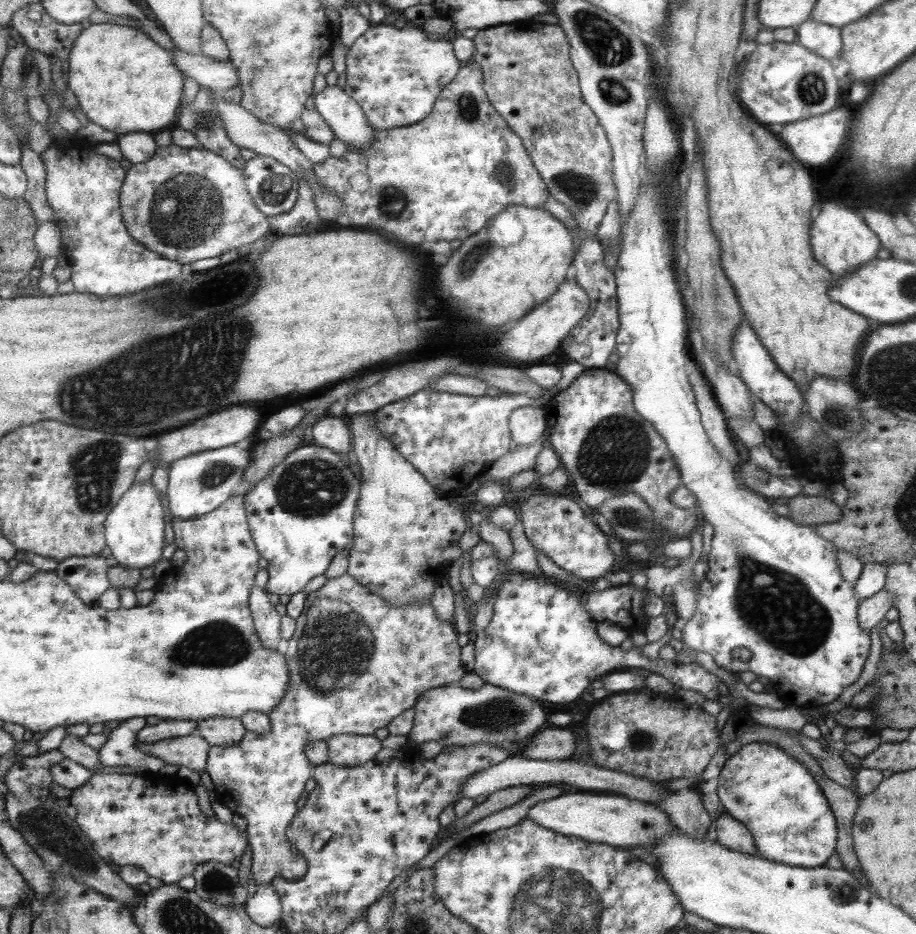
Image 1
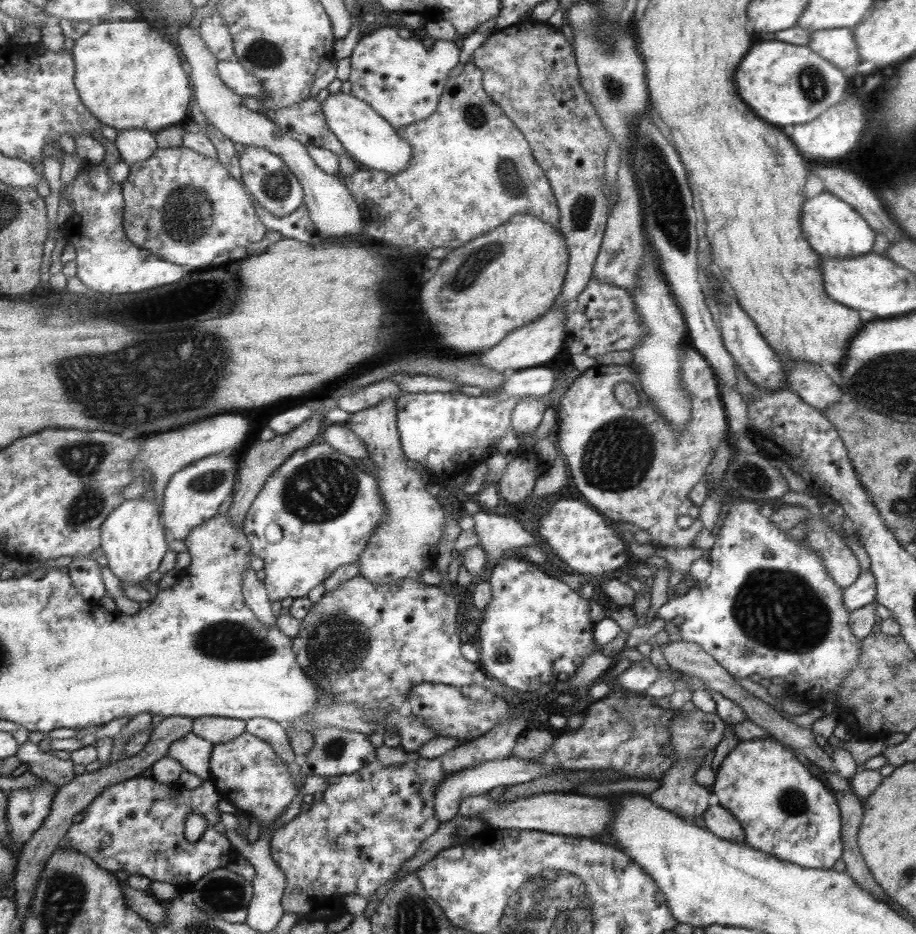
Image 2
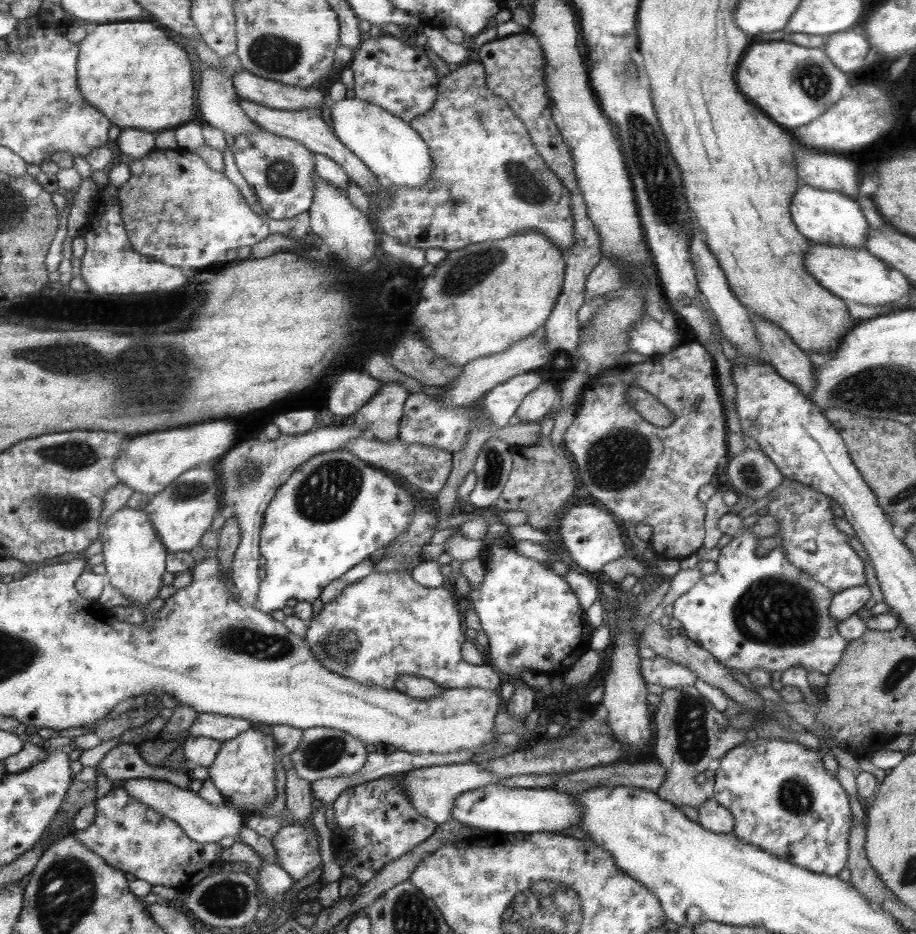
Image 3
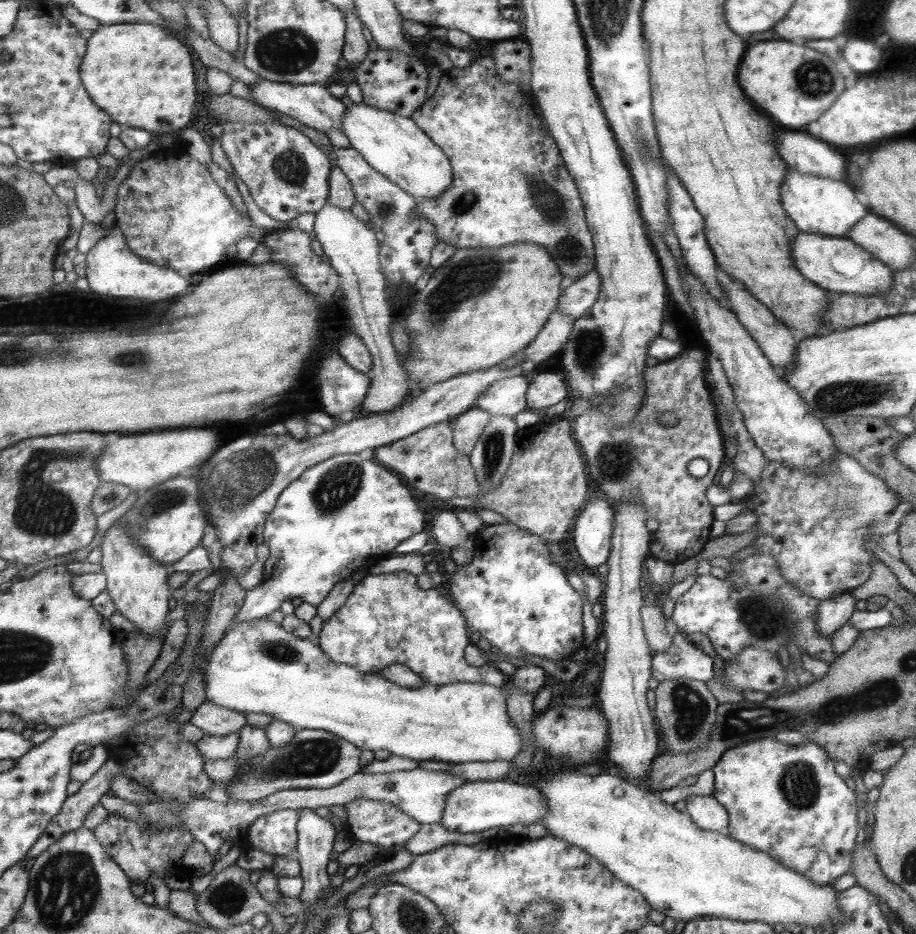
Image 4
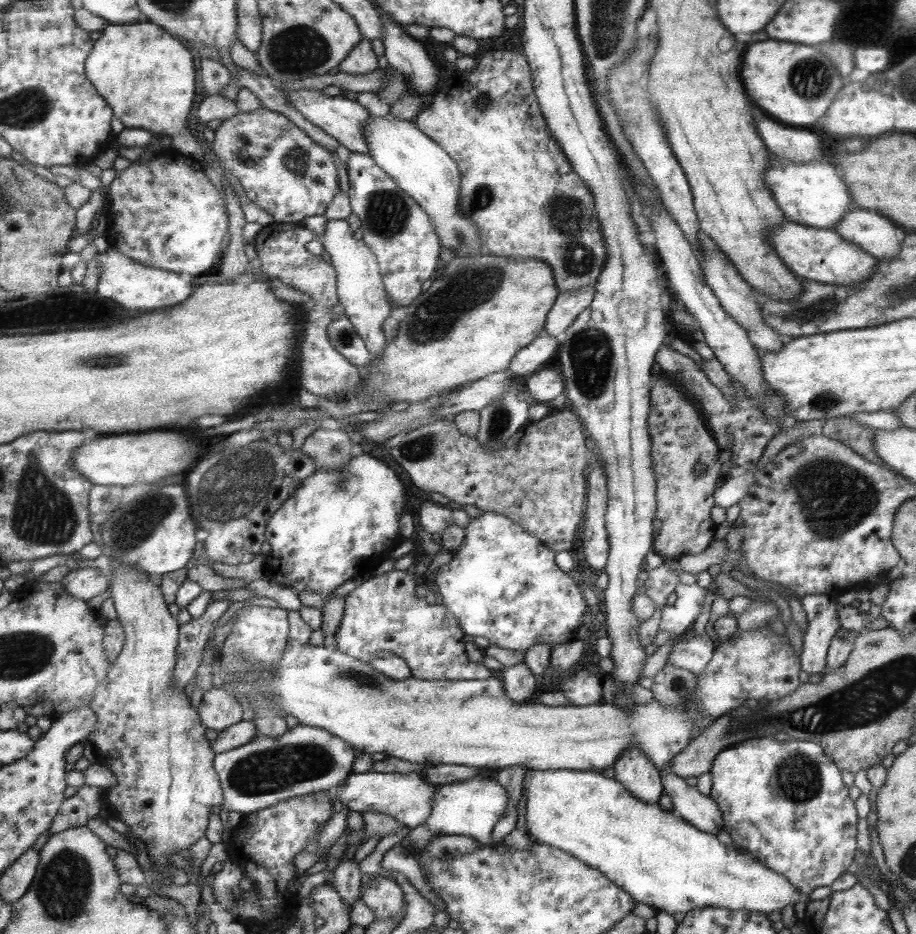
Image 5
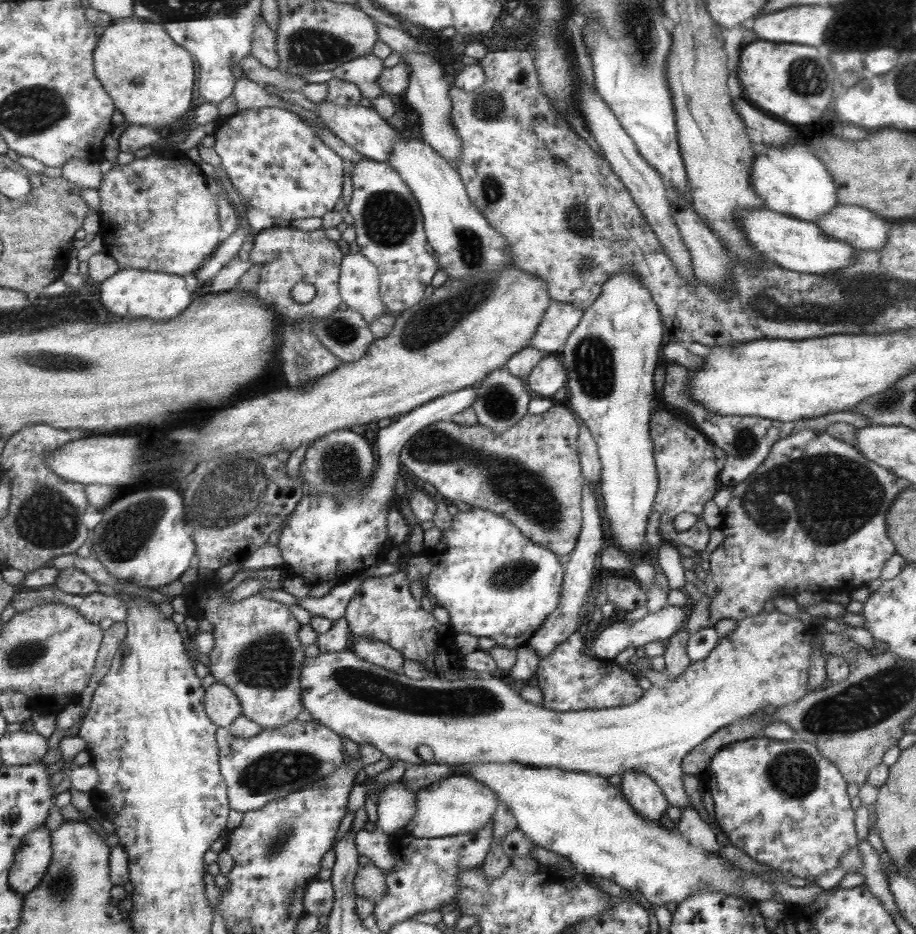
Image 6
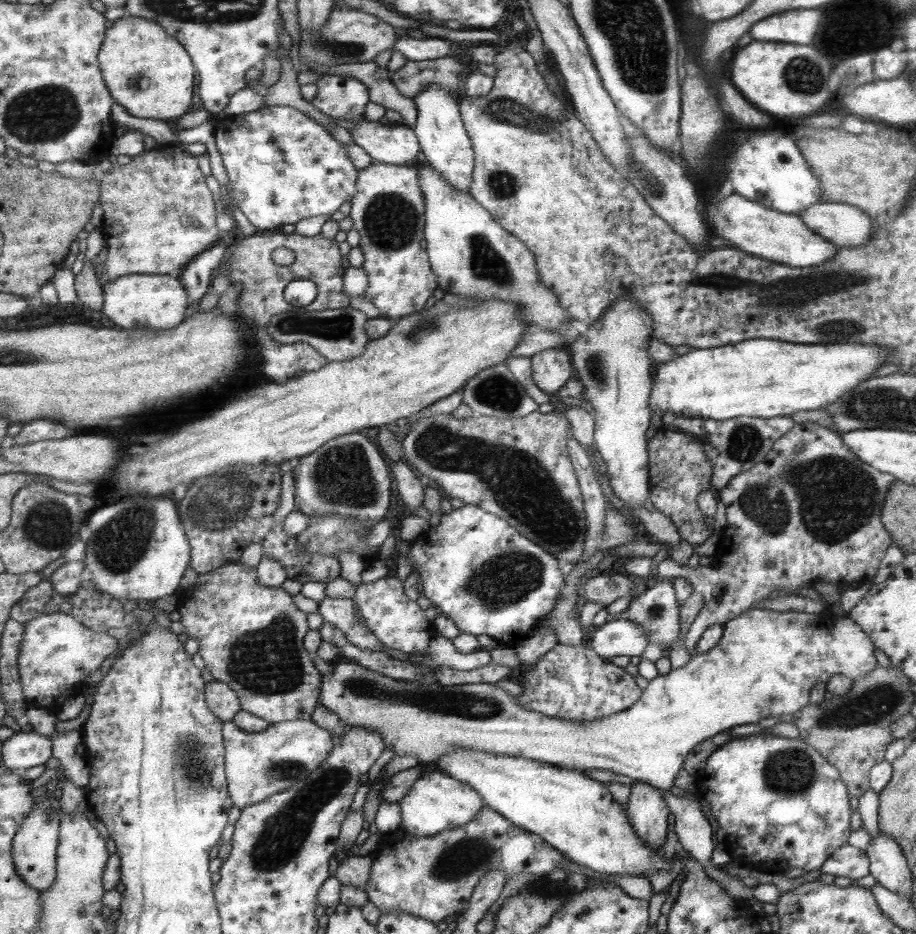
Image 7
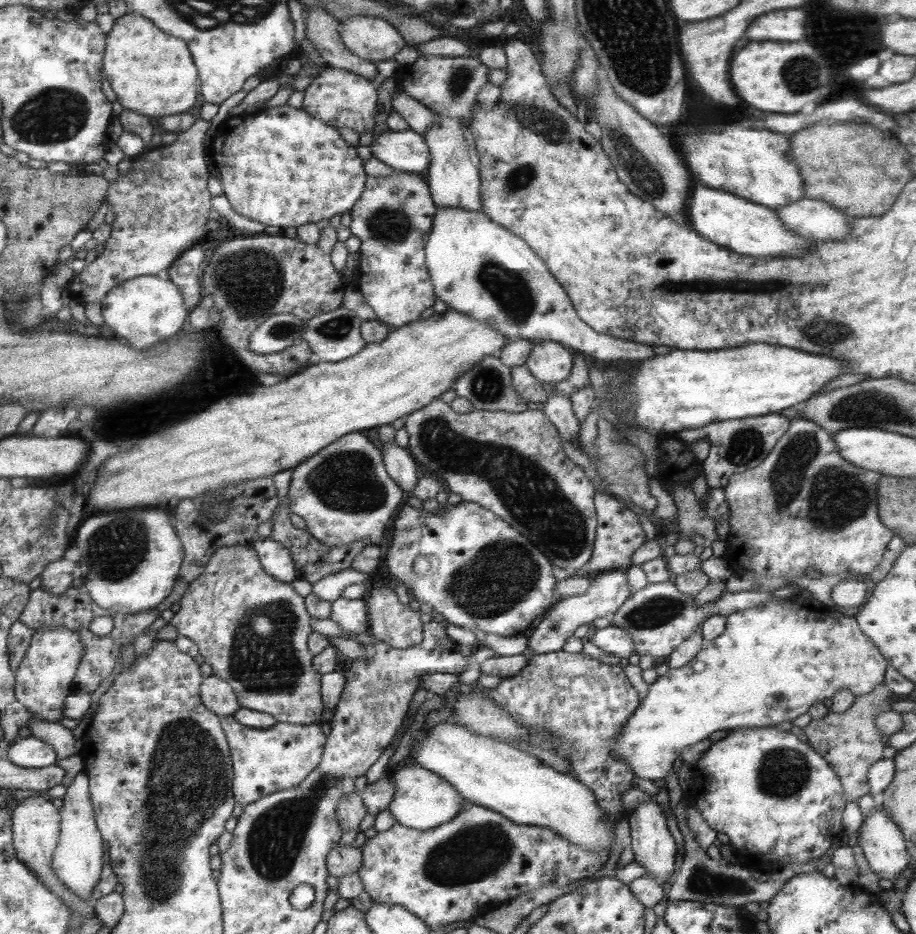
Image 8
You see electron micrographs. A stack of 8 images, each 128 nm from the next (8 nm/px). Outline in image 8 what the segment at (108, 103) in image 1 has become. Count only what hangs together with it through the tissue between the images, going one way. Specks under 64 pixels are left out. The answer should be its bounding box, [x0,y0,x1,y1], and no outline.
[104,14,199,119]

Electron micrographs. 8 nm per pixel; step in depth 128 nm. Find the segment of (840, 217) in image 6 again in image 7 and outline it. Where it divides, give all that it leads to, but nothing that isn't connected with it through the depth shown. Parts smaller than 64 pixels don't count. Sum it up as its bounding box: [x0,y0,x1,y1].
[799,202,873,247]

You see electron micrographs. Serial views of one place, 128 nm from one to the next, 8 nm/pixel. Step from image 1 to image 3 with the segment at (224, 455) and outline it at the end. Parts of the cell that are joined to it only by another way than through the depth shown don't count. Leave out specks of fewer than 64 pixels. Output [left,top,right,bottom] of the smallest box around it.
[144,467,220,553]

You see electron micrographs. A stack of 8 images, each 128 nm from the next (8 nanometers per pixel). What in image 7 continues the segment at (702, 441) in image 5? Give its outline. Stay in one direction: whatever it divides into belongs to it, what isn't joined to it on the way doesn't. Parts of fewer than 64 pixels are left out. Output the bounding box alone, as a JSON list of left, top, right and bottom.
[649,426,713,547]

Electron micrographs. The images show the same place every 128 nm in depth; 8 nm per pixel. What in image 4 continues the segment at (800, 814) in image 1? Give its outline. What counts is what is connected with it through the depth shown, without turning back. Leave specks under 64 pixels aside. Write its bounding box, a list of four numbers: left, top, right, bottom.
[712,737,858,886]

